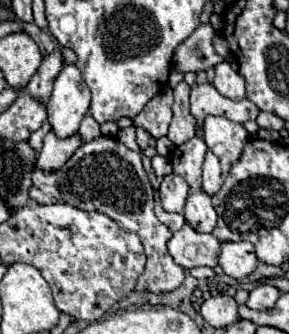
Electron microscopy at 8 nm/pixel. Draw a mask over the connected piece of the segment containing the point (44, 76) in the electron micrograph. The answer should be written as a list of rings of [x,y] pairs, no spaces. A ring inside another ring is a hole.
[[[55,50],[49,56],[45,56],[41,66],[39,66],[39,70],[37,70],[37,74],[27,84],[25,94],[33,96],[41,104],[47,104],[49,96],[51,96],[51,90],[53,90],[53,80],[59,74],[61,66],[63,66],[63,58],[61,58],[59,50]]]

